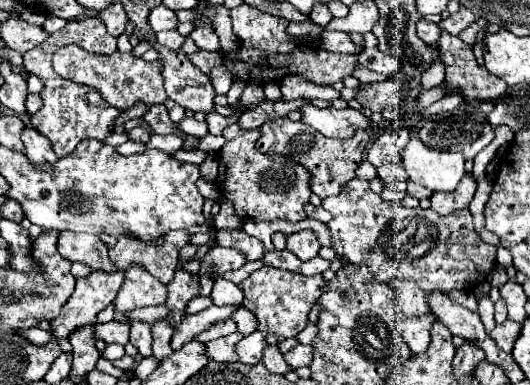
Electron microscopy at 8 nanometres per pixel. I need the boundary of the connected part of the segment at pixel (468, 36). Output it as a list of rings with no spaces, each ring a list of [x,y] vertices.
[[[480,18],[478,22],[474,22],[474,24],[472,24],[472,26],[468,26],[466,30],[462,30],[458,36],[462,38],[462,42],[464,42],[464,44],[472,46],[472,44],[474,44],[474,40],[476,40],[478,30],[480,30],[480,28],[486,28],[486,26],[488,26],[488,22],[484,22],[484,18]]]

